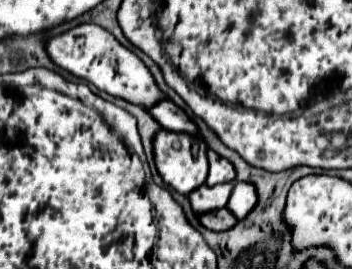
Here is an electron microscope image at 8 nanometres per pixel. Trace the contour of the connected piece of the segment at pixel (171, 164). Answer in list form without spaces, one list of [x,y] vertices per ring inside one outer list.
[[[159,129],[153,137],[153,157],[155,157],[155,167],[161,175],[161,179],[165,181],[165,185],[173,187],[175,191],[179,191],[181,195],[189,195],[191,189],[197,189],[199,185],[205,183],[207,177],[207,147],[203,141],[199,143],[199,151],[197,157],[193,157],[191,153],[191,145],[195,143],[195,137],[189,133],[175,133],[175,131],[167,131],[167,129]]]

